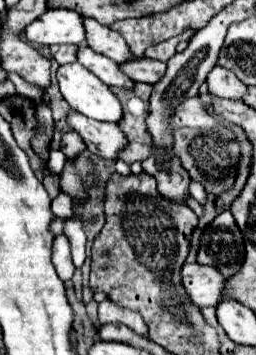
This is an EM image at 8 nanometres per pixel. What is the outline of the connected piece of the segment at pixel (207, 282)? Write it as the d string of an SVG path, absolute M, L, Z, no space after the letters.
M185 263L181 269L185 293L193 305L215 307L223 299L225 277L219 277L217 269L199 263Z

